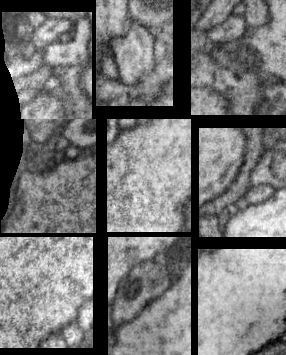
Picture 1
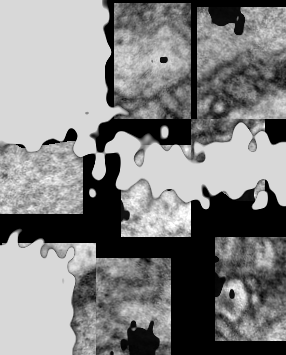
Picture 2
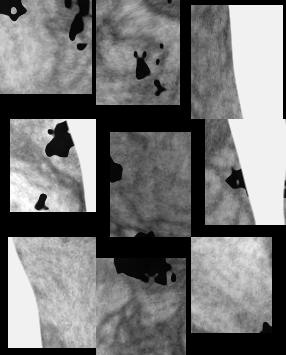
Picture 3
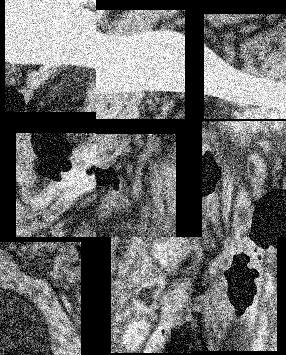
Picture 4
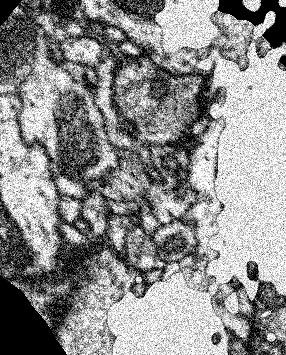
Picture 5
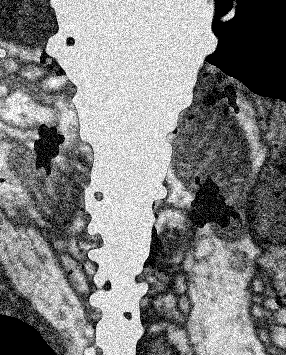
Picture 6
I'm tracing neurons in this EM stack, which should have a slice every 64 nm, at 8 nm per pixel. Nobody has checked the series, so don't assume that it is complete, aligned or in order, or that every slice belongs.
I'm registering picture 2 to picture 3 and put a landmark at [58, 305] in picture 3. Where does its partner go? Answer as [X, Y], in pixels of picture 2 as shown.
[60, 197]

